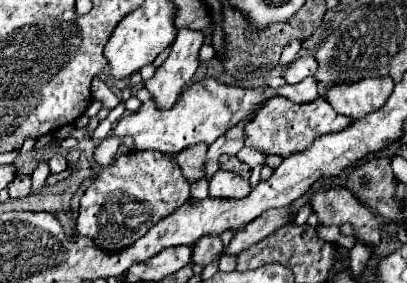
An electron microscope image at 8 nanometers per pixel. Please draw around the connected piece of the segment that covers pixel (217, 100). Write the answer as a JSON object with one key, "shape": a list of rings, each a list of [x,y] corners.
{"shape":[[[306,77],[296,85],[286,85],[278,91],[274,89],[242,89],[242,87],[228,87],[218,83],[216,79],[204,79],[200,83],[190,85],[180,99],[176,101],[174,107],[170,109],[156,109],[154,101],[142,103],[142,107],[136,113],[130,113],[122,117],[114,127],[112,135],[114,137],[130,137],[134,141],[132,149],[144,151],[144,149],[156,149],[162,153],[178,153],[190,145],[196,143],[214,143],[220,135],[224,135],[230,127],[234,127],[240,119],[244,119],[256,105],[264,103],[268,97],[282,95],[294,103],[310,103],[314,101],[318,93],[318,81],[314,77]]]}

